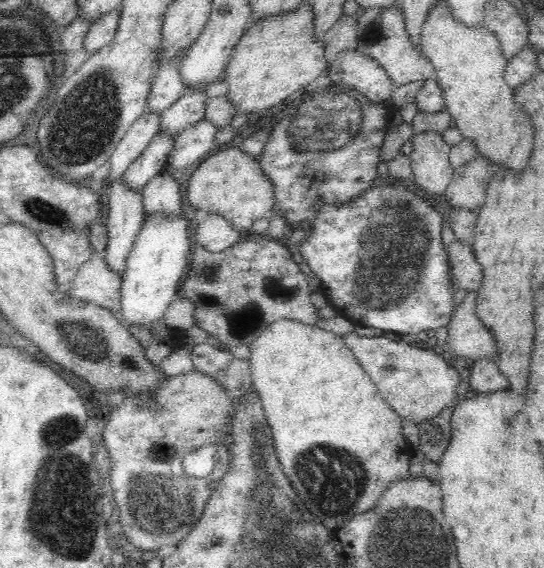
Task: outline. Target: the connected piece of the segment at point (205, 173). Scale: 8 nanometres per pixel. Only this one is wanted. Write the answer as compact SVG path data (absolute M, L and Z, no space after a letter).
M238 148L225 149L201 160L201 165L193 172L187 188L187 199L197 211L207 211L209 214L223 216L239 232L244 231L244 236L250 226L257 220L268 216L275 204L274 191L271 180L265 176L260 166L260 160L248 156Z

